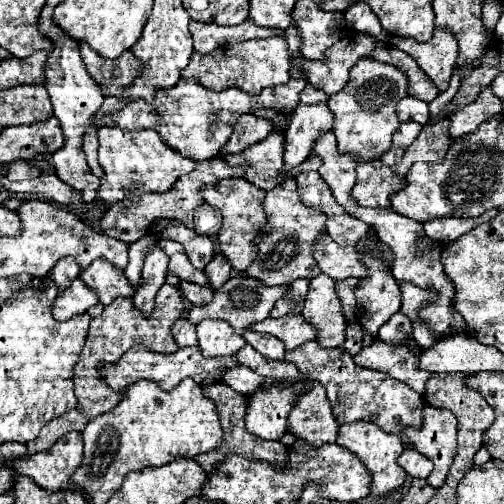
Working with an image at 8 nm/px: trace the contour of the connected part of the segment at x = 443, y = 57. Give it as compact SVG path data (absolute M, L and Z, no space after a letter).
M435 28L433 38L425 44L411 38L391 38L391 44L413 56L419 68L435 82L441 92L449 86L449 78L459 56L459 46L447 28Z

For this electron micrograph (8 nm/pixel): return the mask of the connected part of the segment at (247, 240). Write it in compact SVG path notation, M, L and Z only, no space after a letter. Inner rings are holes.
M243 178L221 180L215 186L203 188L203 198L223 214L223 224L217 234L219 250L227 256L229 264L239 272L245 272L245 268L251 266L255 256L259 256L255 252L255 240L263 234L263 226L267 224L267 216L263 212L263 196L265 192L261 188L255 188L255 184Z

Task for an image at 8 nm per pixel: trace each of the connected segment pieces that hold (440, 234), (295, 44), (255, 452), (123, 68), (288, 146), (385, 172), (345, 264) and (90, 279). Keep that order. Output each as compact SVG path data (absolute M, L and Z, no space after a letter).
M439 218L439 220L429 220L427 224L423 224L424 231L431 240L437 240L437 242L443 240L445 244L449 240L457 240L459 236L467 234L475 226L477 226L475 218L467 218L467 220Z
M289 26L289 28L285 30L285 40L287 40L287 44L289 44L289 56L291 56L291 54L299 54L301 38L299 38L299 34L295 32L295 26Z
M215 382L215 384L209 384L203 388L203 394L207 398L211 398L217 406L217 412L219 412L219 418L221 418L221 426L223 426L223 432L225 432L225 440L219 448L207 452L207 454L199 454L195 456L195 462L207 472L207 474L215 474L219 470L219 464L227 458L227 456L243 456L243 458L257 458L257 460L267 460L269 464L275 464L277 468L287 468L287 446L279 440L271 442L271 440L259 440L257 436L251 436L245 428L245 422L243 422L243 416L245 416L245 408L247 408L247 398L239 392L235 392L231 386L227 384L221 384L221 382Z
M81 44L81 58L87 72L99 82L105 96L121 96L121 90L135 80L141 66L141 62L129 50L123 52L119 60L107 60L97 52L91 52L87 44Z
M299 104L291 114L289 128L285 130L285 166L283 170L291 170L299 166L315 144L315 136L319 132L329 132L333 128L333 116L327 104Z
M371 160L357 164L357 184L353 188L353 198L361 206L371 208L389 208L391 194L403 188L405 180L397 178L389 166L381 160Z
M327 234L323 236L323 240L317 242L313 254L321 272L331 276L333 280L343 280L349 276L355 276L355 278L367 276L365 264L359 260L357 250L353 246L341 248Z
M95 260L89 268L81 272L79 278L83 278L85 284L97 292L97 298L103 306L111 304L119 296L131 298L135 292L125 272L121 268L115 268L107 260Z

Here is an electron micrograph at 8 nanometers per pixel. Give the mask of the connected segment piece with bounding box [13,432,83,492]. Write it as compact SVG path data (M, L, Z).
M67 432L59 444L53 444L47 452L35 454L27 460L17 460L13 466L17 474L31 476L39 486L49 492L57 492L67 486L73 472L83 460L81 432Z

